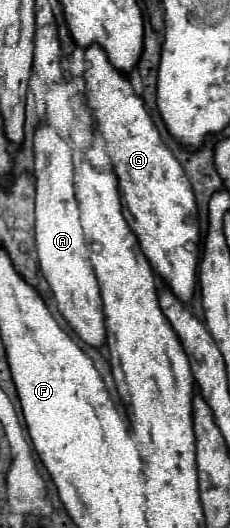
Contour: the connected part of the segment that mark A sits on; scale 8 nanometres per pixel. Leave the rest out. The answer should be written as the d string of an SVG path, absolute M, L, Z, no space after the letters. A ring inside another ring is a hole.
M39 127L33 138L35 177L35 241L39 267L47 279L59 313L69 327L91 347L105 343L103 303L93 273L87 243L79 223L79 207L73 191L73 151L51 127Z

